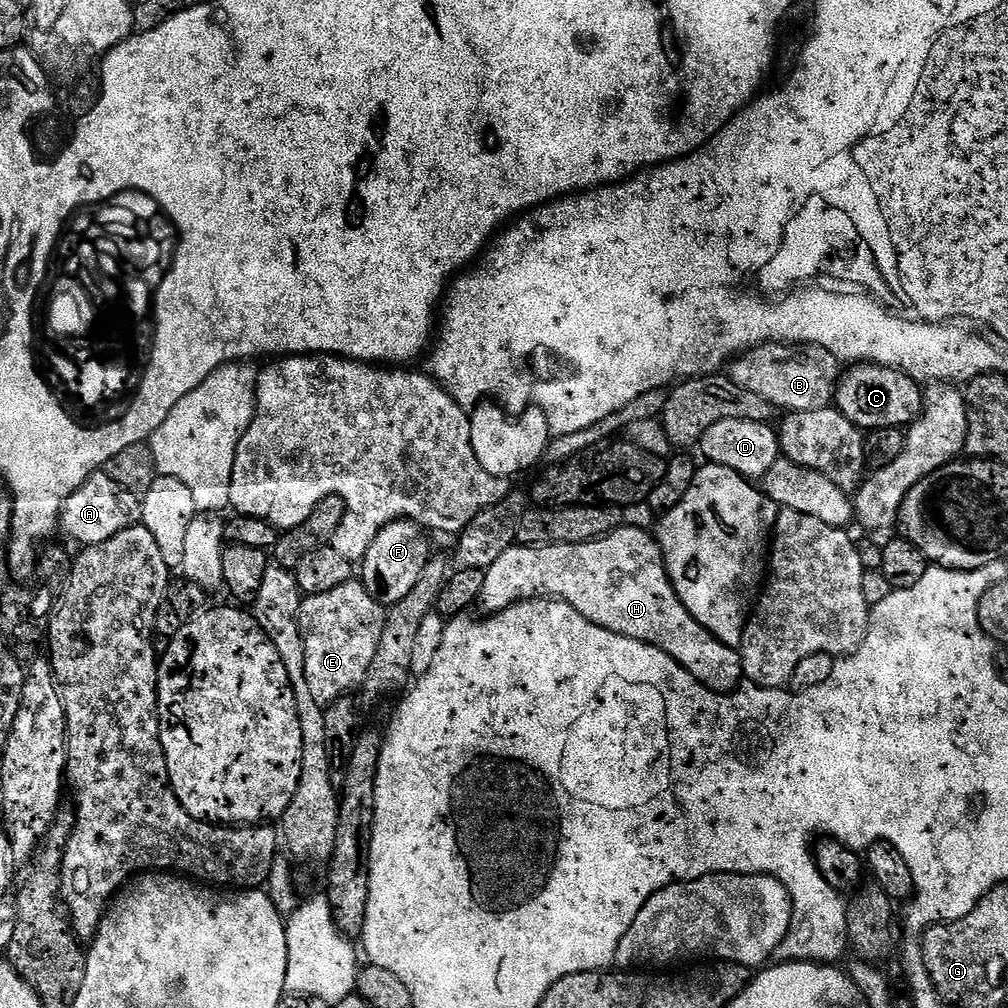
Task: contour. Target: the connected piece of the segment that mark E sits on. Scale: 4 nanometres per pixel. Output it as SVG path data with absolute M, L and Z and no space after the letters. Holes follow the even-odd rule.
M356 578L324 594L309 596L301 603L298 621L304 656L302 673L317 705L328 706L347 697L351 688L359 689L363 685L382 638L385 615L385 605L377 602ZM354 624L362 624L358 632Z

